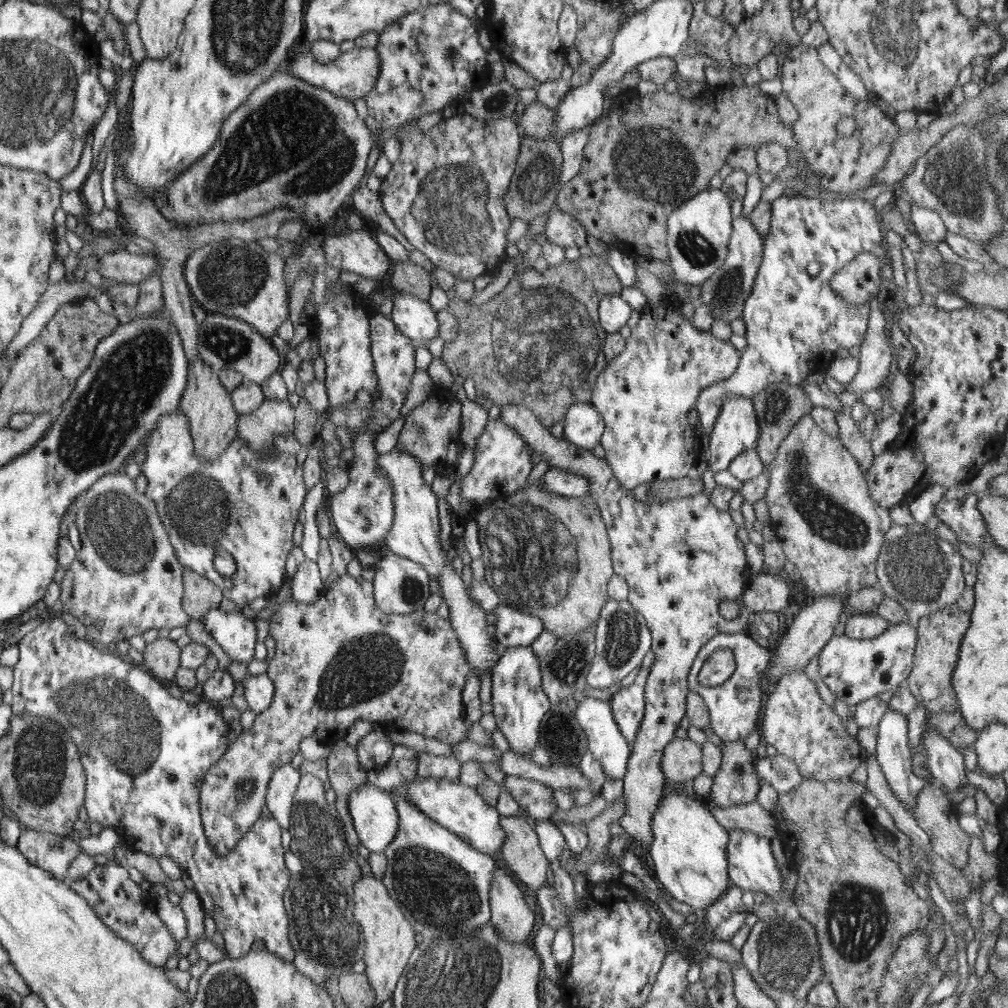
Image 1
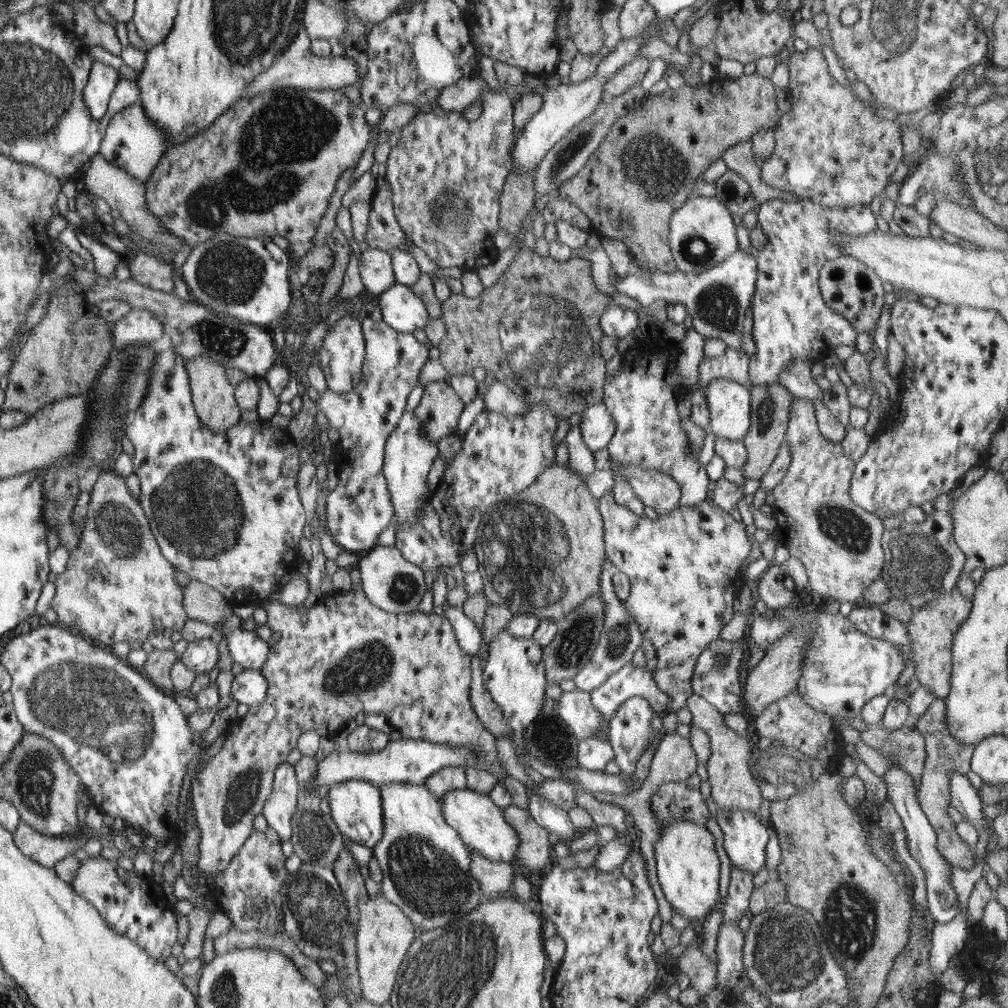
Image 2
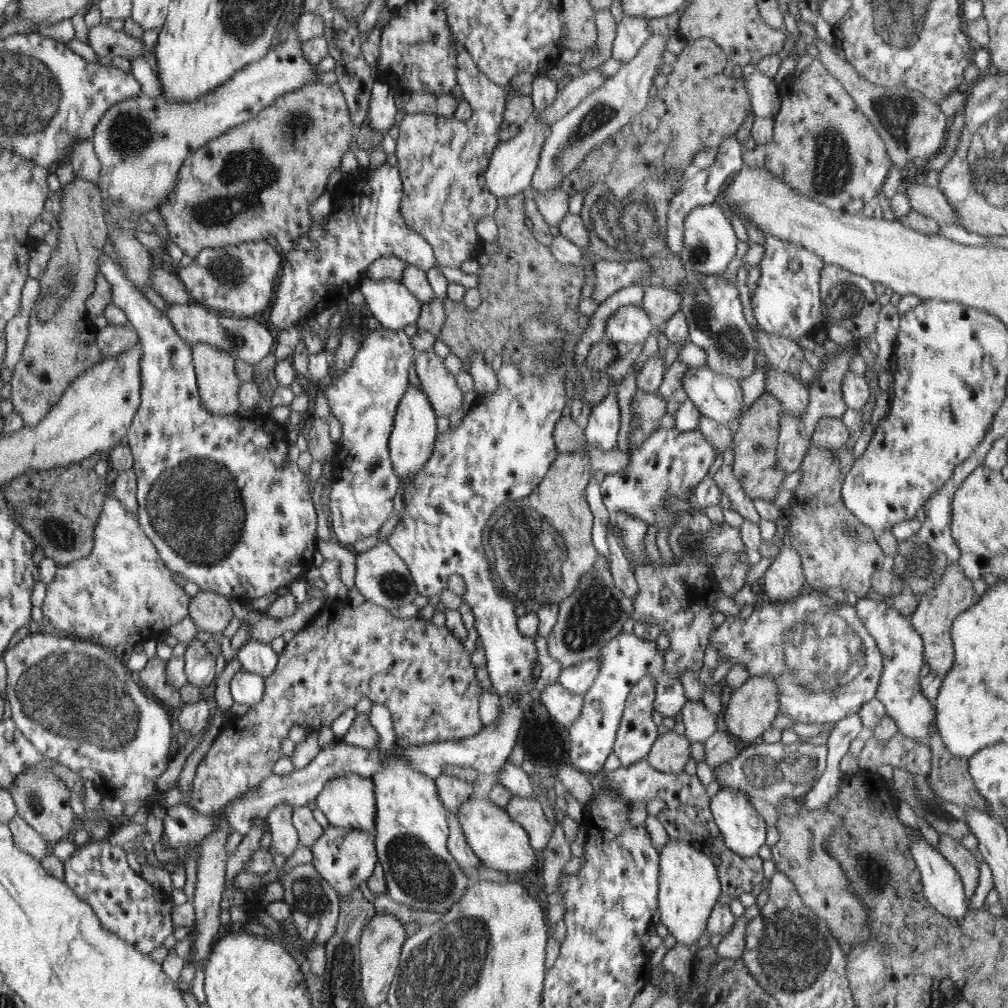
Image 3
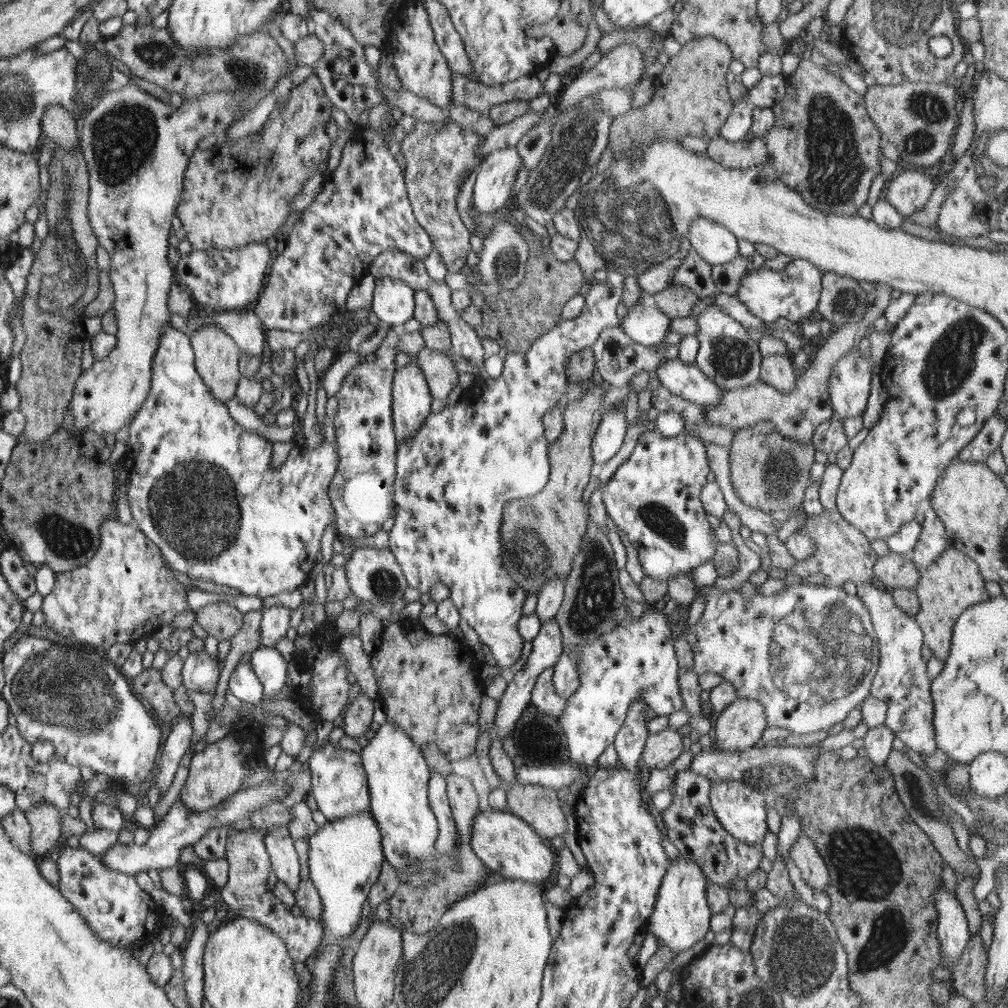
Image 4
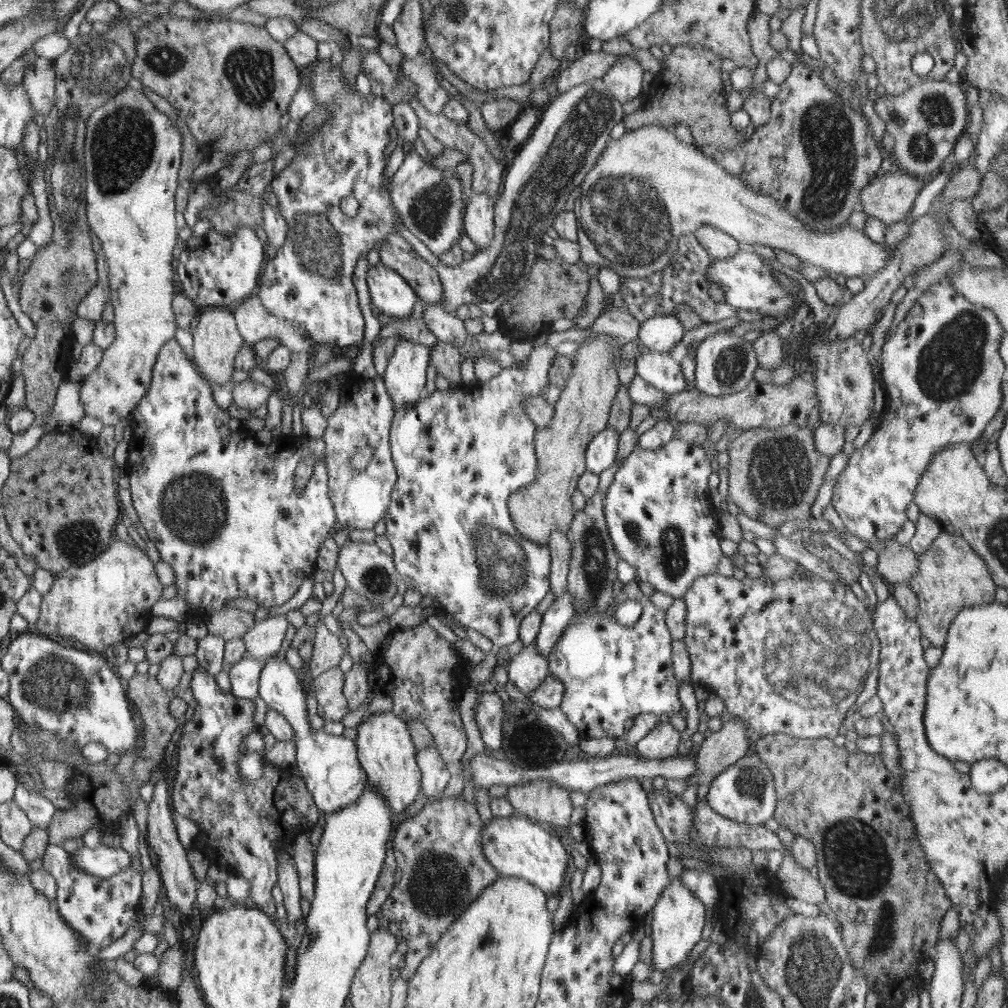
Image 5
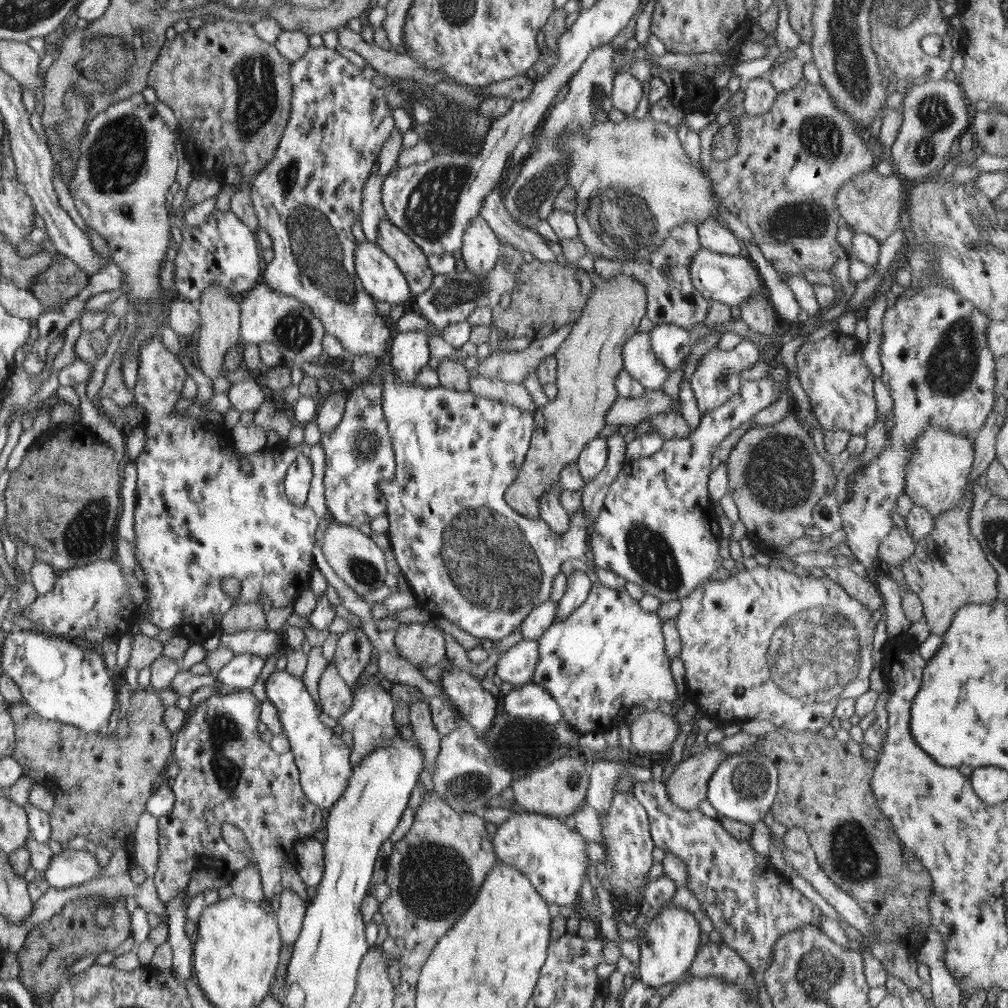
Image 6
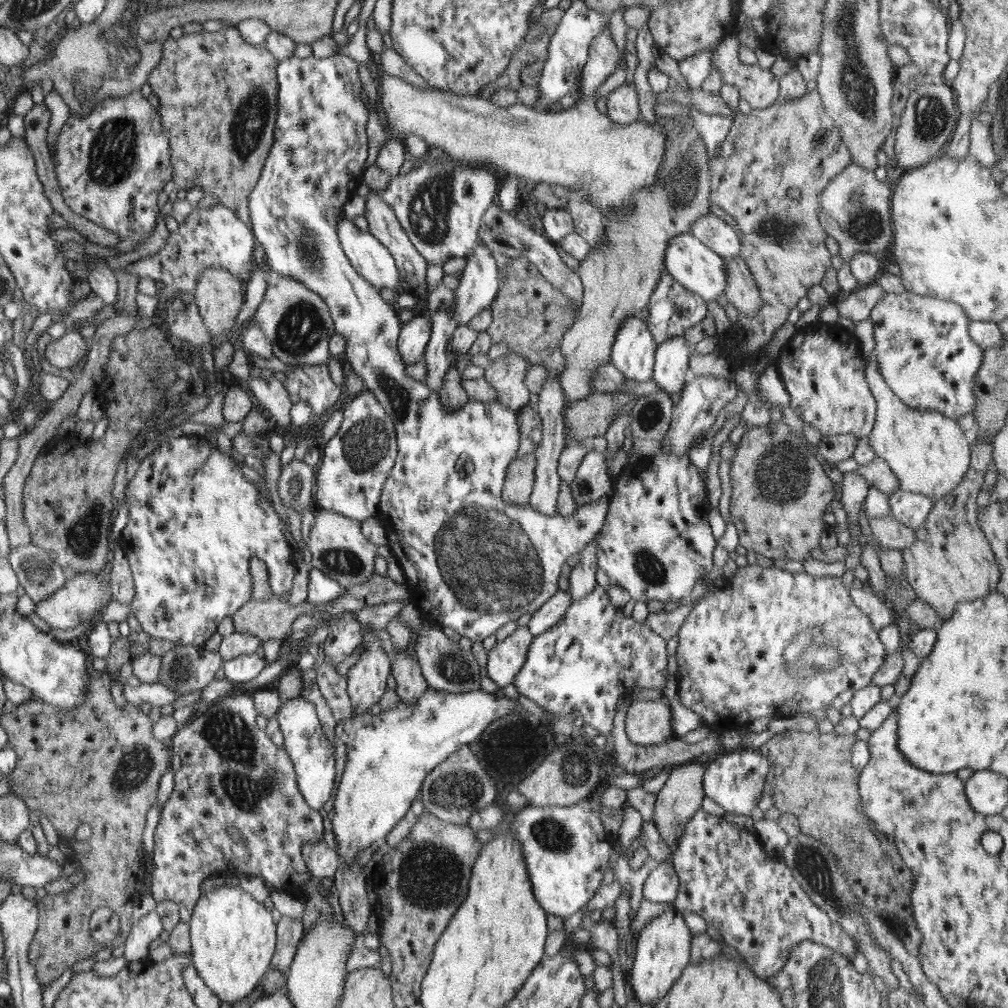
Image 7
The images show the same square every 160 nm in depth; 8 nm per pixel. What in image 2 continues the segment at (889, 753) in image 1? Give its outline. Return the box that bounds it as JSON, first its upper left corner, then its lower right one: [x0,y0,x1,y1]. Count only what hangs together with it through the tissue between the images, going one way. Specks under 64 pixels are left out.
[884,763,959,923]

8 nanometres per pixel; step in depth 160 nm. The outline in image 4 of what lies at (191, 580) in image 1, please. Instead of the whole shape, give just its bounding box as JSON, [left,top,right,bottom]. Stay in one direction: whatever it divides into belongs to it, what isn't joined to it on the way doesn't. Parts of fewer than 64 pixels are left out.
[195,601,244,640]

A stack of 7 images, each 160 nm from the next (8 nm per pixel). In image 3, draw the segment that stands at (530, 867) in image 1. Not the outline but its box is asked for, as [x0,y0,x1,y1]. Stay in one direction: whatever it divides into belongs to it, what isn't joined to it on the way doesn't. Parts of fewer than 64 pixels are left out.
[505,796,554,853]

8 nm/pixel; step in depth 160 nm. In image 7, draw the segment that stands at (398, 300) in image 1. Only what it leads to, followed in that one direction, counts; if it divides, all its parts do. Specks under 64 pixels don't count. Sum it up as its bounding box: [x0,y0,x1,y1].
[337,219,401,290]

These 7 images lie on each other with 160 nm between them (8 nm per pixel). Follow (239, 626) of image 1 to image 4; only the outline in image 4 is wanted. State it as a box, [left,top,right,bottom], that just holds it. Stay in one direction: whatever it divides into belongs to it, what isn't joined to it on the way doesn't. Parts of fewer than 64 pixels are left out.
[249,647,288,700]

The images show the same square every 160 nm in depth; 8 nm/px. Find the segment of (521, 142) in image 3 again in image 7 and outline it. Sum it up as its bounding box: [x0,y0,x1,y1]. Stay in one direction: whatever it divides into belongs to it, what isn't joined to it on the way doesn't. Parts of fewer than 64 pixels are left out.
[450,239,499,326]

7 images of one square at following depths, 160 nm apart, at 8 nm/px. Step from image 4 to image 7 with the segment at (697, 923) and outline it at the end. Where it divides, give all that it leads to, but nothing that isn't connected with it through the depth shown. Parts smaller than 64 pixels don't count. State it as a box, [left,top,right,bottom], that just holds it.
[630,907,693,1004]

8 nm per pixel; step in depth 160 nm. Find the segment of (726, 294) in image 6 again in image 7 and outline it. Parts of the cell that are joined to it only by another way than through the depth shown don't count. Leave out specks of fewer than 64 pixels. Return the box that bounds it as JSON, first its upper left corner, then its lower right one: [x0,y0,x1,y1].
[665,232,726,301]

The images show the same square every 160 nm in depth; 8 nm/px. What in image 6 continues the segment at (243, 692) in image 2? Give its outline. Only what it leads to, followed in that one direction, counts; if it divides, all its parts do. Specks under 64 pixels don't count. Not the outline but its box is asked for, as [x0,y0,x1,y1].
[216,653,264,690]

